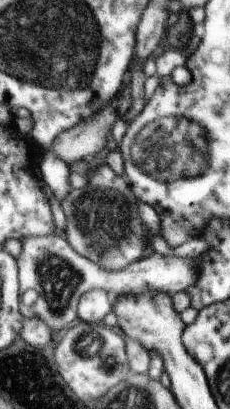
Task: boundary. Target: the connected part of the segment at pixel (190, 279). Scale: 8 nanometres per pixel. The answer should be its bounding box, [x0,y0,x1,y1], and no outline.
[19,233,198,338]

